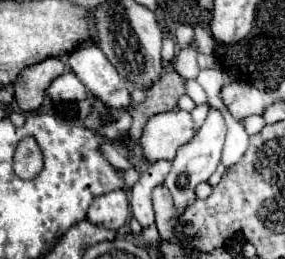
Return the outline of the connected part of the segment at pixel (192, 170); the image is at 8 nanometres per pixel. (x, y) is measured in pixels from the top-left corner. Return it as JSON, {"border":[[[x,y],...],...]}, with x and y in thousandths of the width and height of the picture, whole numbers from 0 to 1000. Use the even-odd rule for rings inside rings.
{"border":[[[740,417],[740,425],[733,425],[733,448],[726,448],[726,463],[719,463],[719,479],[691,502],[684,533],[677,533],[670,548],[656,548],[642,571],[628,571],[614,618],[600,625],[600,664],[593,664],[593,680],[579,687],[572,710],[600,734],[628,834],[642,826],[642,811],[649,811],[663,788],[684,780],[684,749],[677,749],[684,718],[705,710],[705,703],[719,703],[719,695],[754,664],[754,649],[761,649],[761,633],[768,633],[768,610],[775,610],[775,571],[782,571],[782,548],[789,548],[789,510],[796,510],[796,486],[789,486],[789,456],[782,456],[782,440],[775,440],[775,425]],[[628,672],[649,672],[649,680],[663,687],[663,710],[656,710],[649,726],[621,718],[621,703],[614,703]]]}

